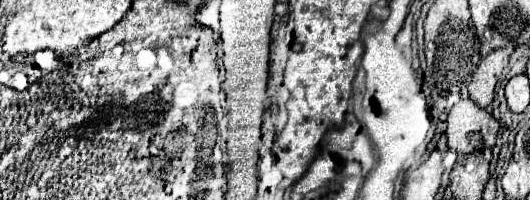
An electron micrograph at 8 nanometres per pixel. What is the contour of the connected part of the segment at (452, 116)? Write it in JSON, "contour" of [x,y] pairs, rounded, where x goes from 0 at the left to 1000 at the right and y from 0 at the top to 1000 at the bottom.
{"contour":[[[870,485],[843,585],[843,735],[862,765],[889,765],[934,725],[942,615],[911,535]]]}

